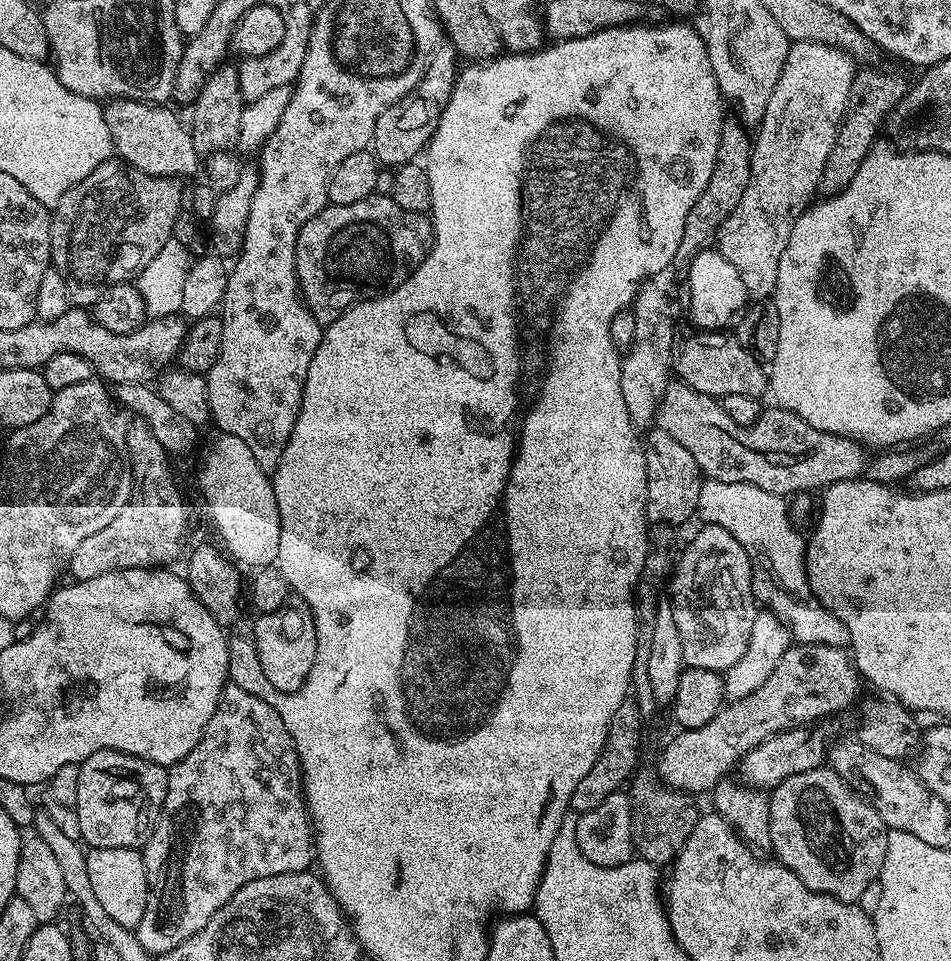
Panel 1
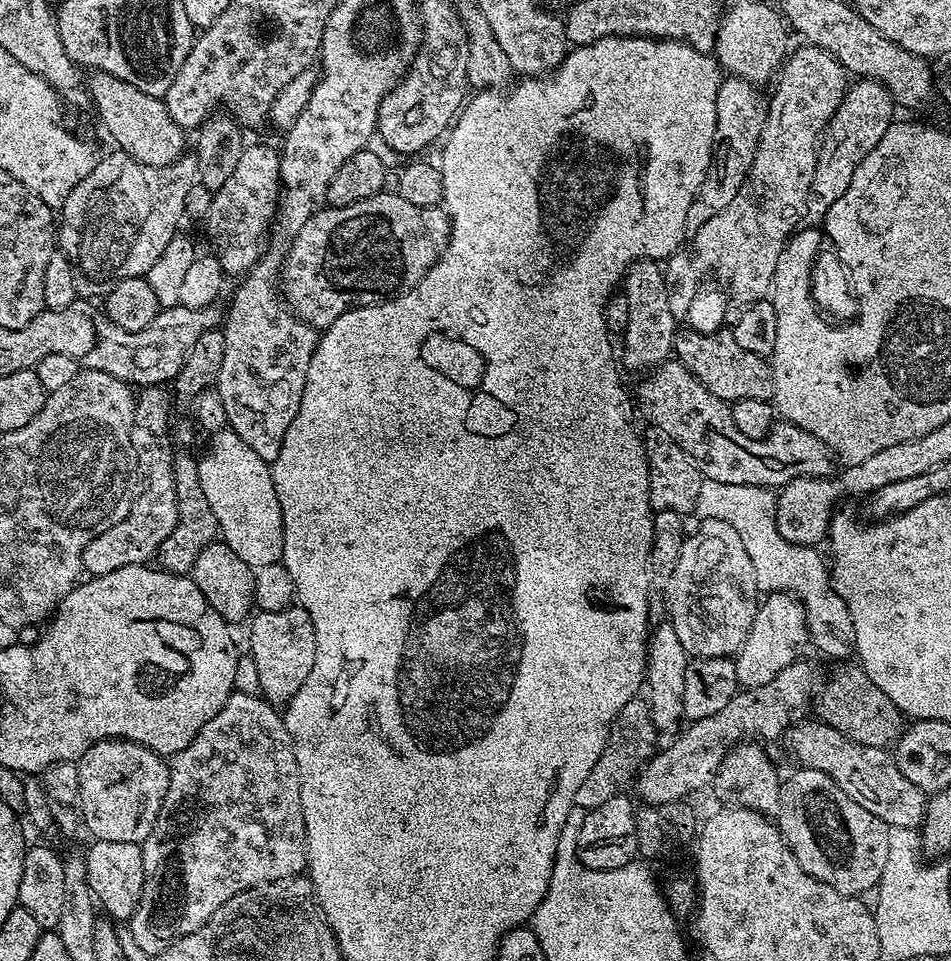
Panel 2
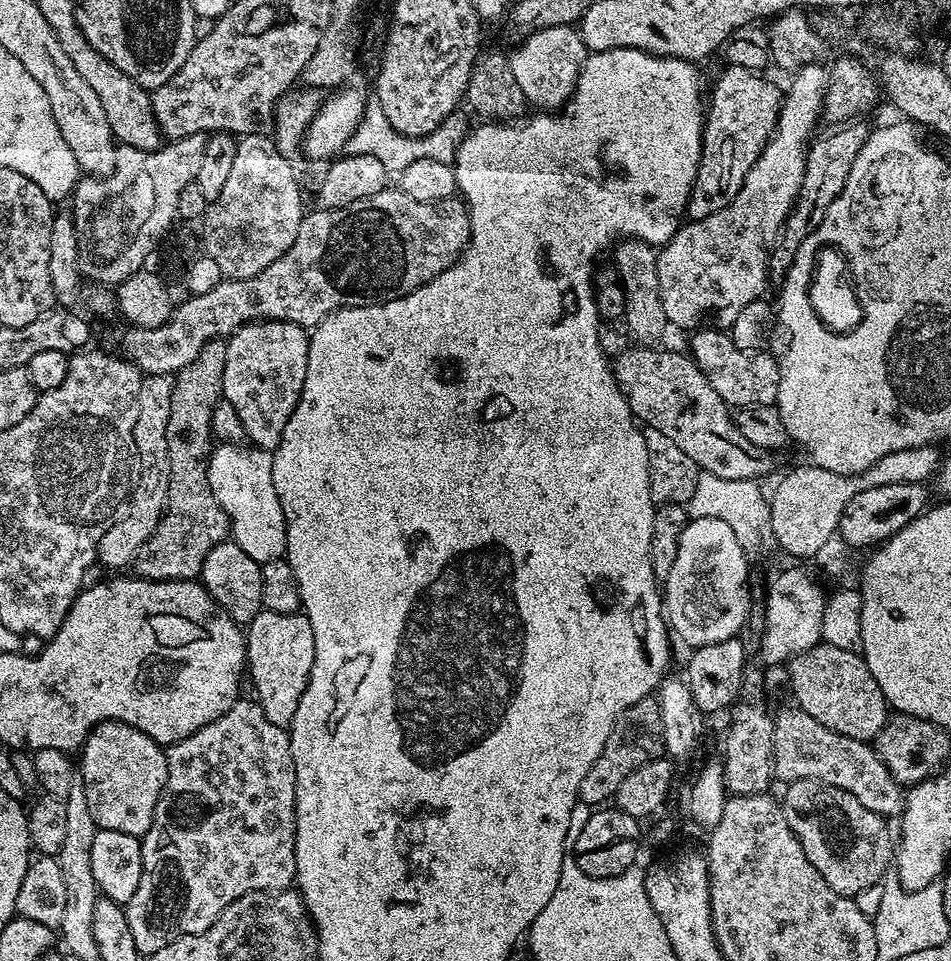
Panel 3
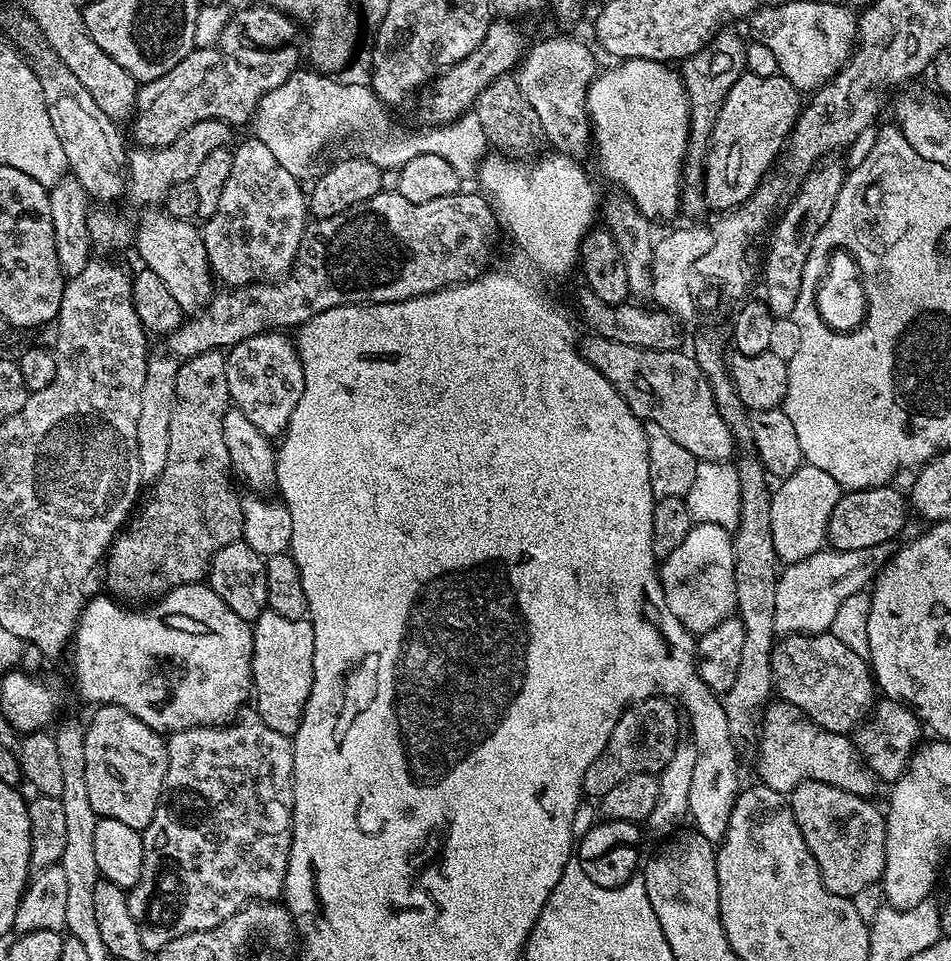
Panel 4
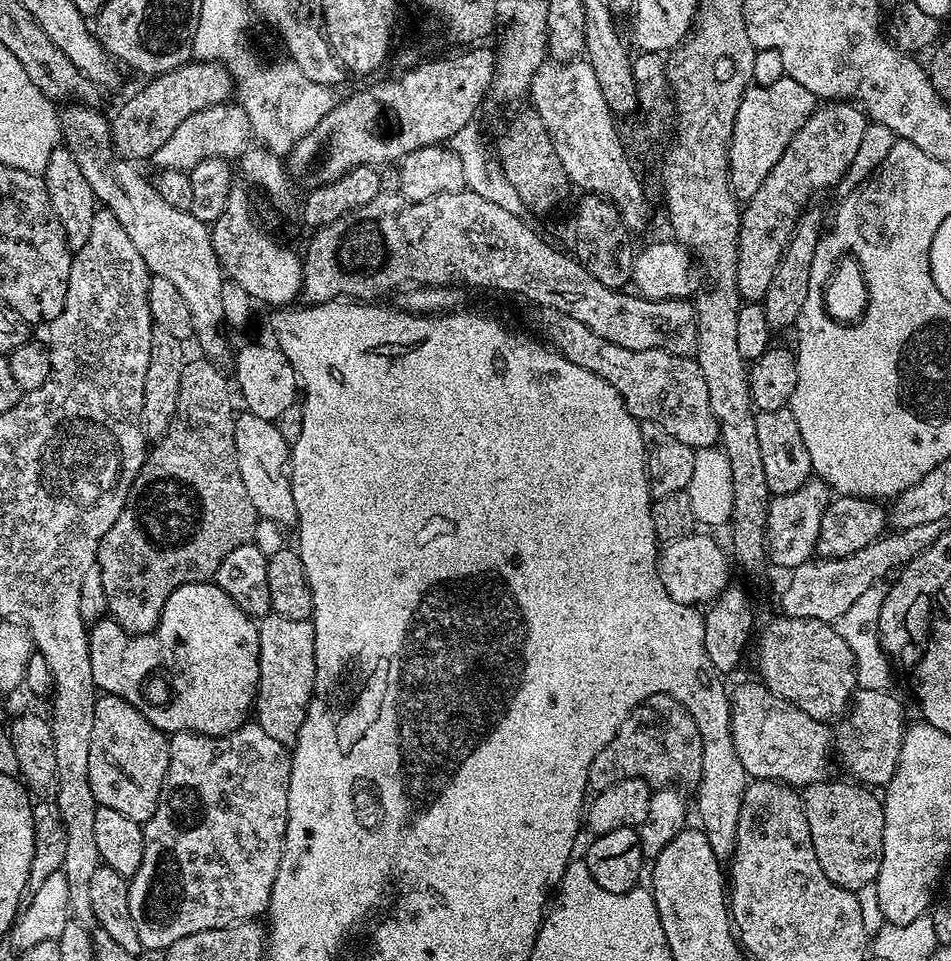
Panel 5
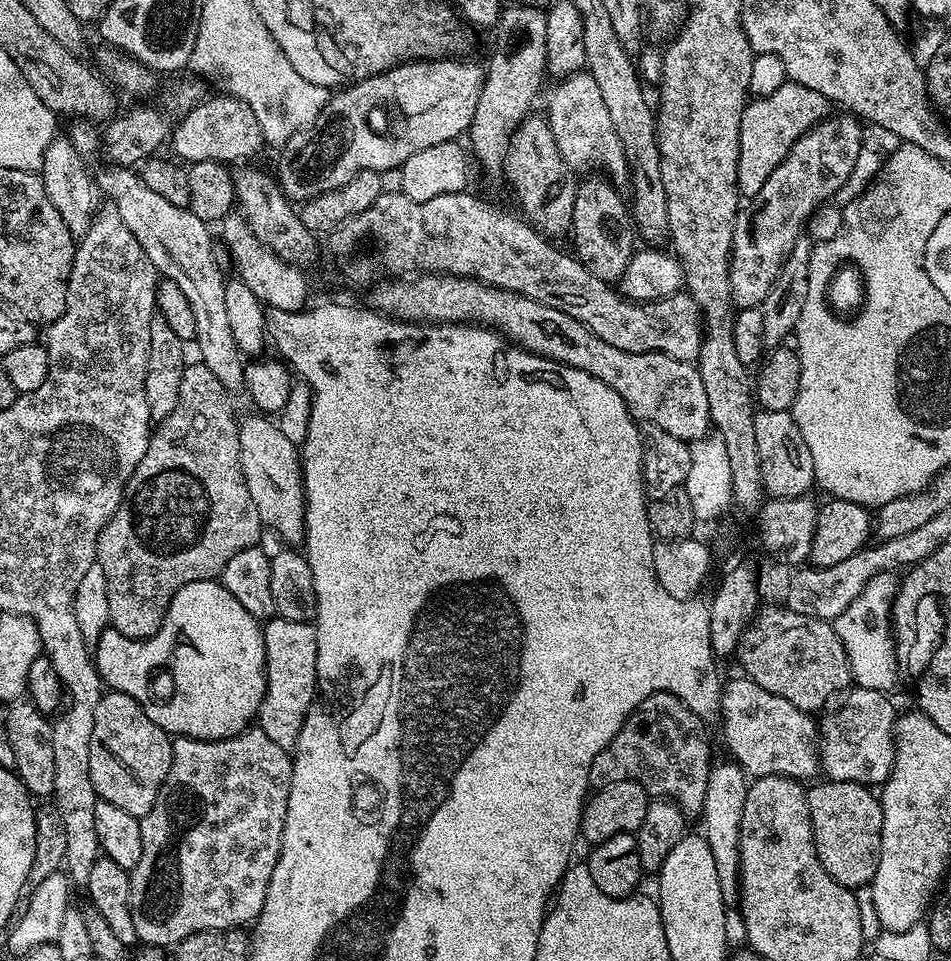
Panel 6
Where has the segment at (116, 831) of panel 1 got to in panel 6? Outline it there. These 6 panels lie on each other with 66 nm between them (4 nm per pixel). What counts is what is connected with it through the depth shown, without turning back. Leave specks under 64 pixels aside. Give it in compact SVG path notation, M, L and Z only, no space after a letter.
M108 690L94 710L94 734L90 734L90 782L99 799L143 818L150 814L166 774L170 774L173 737L144 713L130 694Z

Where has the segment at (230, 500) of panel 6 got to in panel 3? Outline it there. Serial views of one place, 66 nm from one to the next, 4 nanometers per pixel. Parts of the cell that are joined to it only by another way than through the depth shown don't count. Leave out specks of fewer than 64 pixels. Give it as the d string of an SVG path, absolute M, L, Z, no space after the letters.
M223 339L211 340L198 350L198 358L190 366L175 373L168 427L168 502L156 532L150 534L134 561L135 575L143 579L196 580L206 554L229 539L226 510L218 504L207 481L208 457L214 447L212 415L224 394L227 349Z

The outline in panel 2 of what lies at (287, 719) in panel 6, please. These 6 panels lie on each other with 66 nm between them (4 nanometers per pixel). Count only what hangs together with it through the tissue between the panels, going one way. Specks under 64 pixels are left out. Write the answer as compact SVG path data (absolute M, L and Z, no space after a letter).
M303 606L273 612L257 611L247 628L247 651L258 668L258 679L261 683L259 695L273 706L286 706L294 698L294 694L302 690L302 682L310 678L310 670L314 670L316 631L310 614Z

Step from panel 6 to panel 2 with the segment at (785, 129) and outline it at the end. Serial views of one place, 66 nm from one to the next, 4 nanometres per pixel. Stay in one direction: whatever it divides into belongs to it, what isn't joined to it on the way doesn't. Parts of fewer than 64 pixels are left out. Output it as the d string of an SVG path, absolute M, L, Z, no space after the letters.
M737 76L721 79L718 98L716 99L716 129L714 130L714 146L712 147L712 164L708 168L702 186L698 186L698 194L690 202L690 210L686 213L686 229L689 233L696 232L719 211L726 210L734 194L748 177L752 169L756 143L764 129L766 115L765 97L760 97L757 85L739 80Z

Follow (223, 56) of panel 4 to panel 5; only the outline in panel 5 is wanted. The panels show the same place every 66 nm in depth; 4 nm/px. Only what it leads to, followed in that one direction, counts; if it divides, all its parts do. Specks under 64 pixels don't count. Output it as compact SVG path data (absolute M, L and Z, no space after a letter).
M197 59L144 83L148 84L142 85L110 120L110 139L116 155L133 162L151 161L190 114L229 103L234 92L234 77L225 65Z

